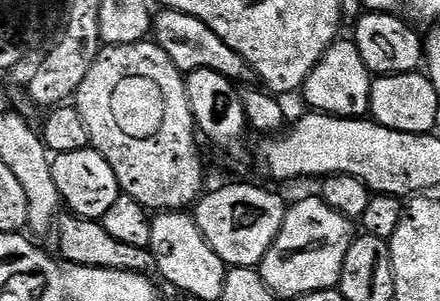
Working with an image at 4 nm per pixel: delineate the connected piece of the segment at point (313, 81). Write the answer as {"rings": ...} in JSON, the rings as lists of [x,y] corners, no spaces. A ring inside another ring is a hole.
{"rings":[[[338,38],[319,58],[319,62],[305,79],[303,95],[312,111],[327,116],[343,116],[361,118],[369,111],[371,86],[374,77],[363,62],[363,54],[359,54],[356,43],[352,39]]]}

